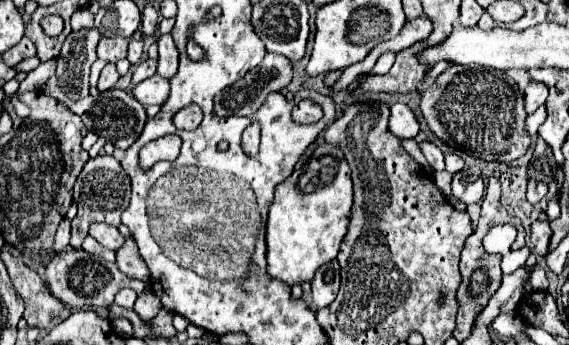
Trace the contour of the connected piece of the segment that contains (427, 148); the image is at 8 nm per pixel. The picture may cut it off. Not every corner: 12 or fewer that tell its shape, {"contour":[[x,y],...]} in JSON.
{"contour":[[429,140],[421,142],[421,152],[433,170],[443,170],[443,152]]}

